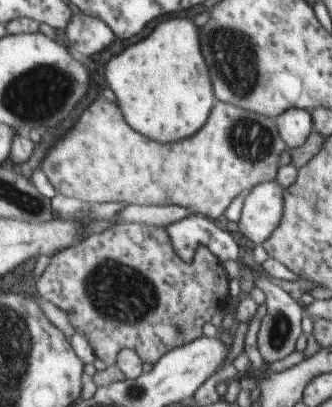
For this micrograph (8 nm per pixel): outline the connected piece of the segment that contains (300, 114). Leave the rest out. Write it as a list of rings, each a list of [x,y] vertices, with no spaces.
[[[301,108],[288,109],[274,120],[287,149],[299,147],[314,130],[311,113]]]

